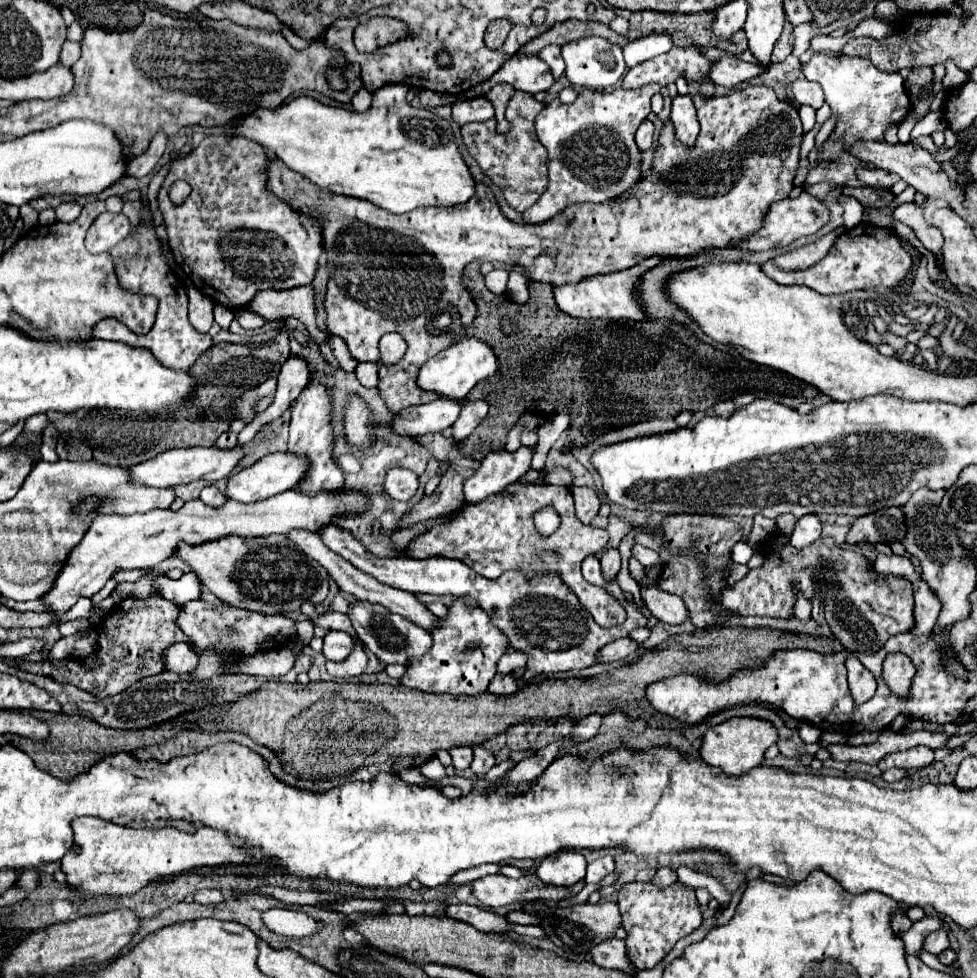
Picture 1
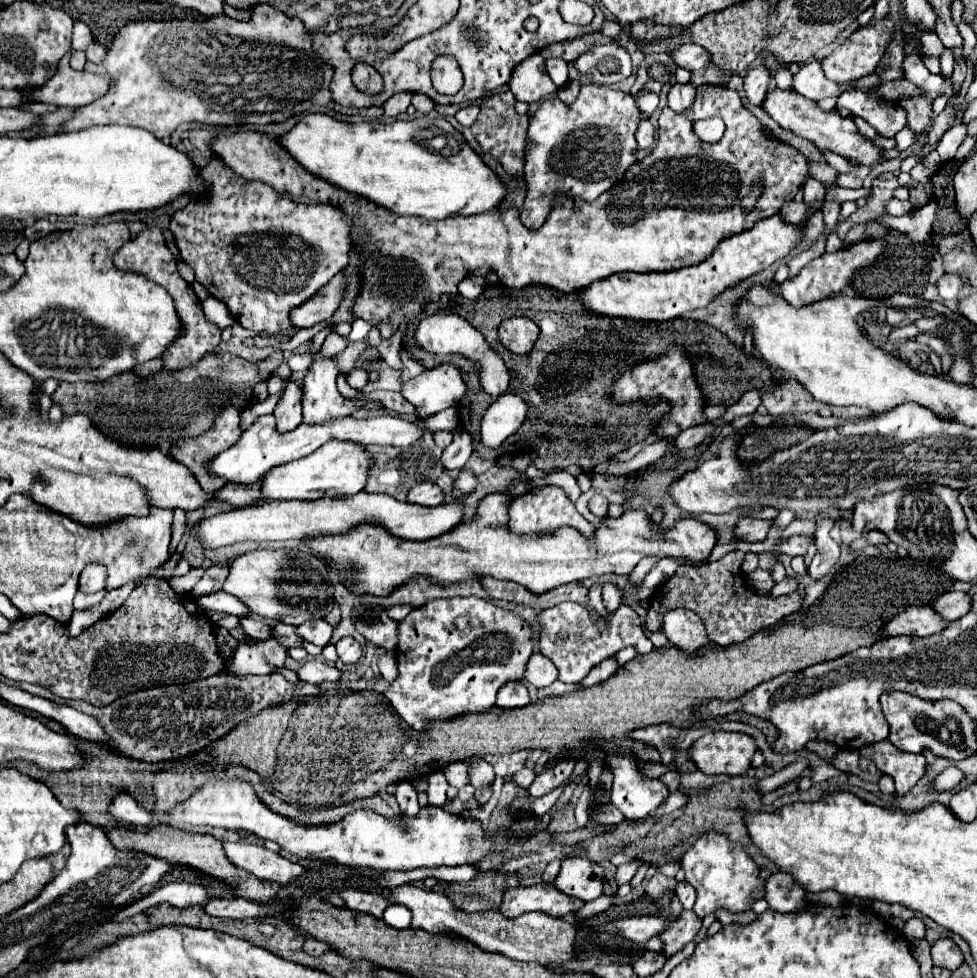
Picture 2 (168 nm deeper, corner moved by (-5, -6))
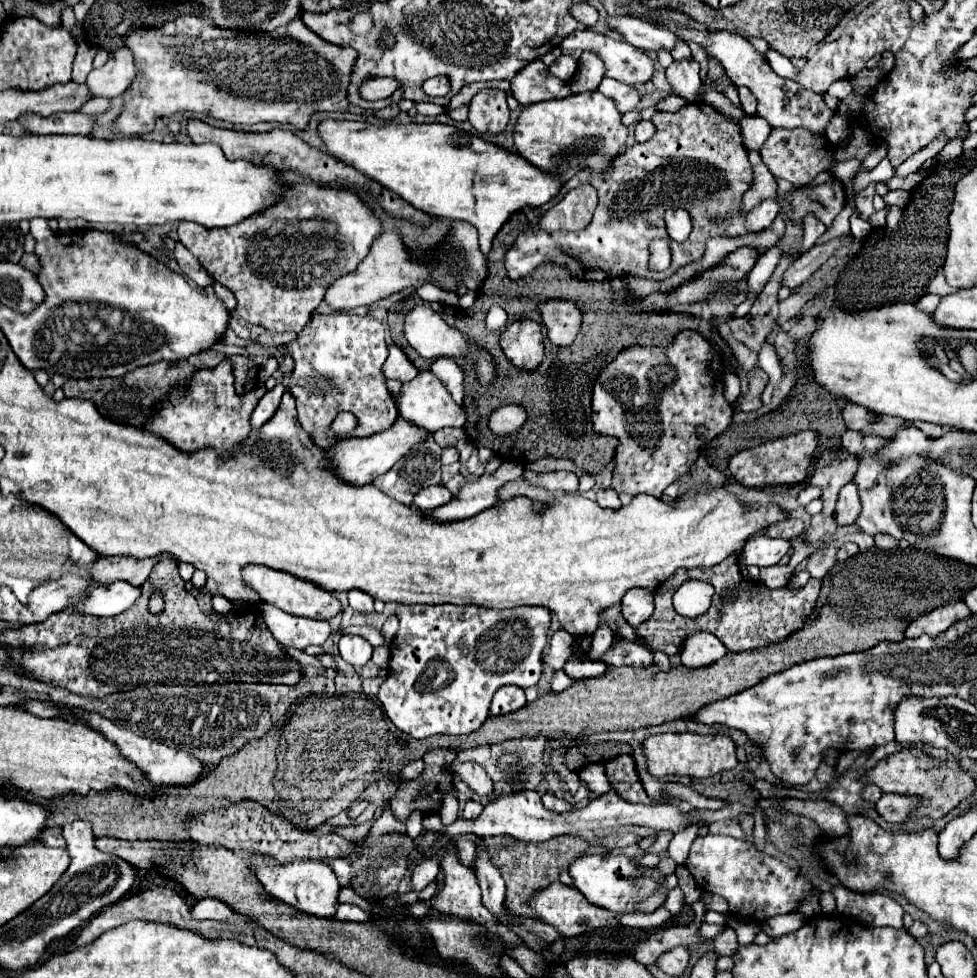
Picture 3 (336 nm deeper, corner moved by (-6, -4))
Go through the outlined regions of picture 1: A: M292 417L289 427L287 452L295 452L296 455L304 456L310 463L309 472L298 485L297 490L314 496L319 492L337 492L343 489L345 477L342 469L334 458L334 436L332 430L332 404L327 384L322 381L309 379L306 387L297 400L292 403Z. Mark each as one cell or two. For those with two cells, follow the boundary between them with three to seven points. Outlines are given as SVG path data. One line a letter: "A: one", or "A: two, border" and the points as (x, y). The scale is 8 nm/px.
A: one

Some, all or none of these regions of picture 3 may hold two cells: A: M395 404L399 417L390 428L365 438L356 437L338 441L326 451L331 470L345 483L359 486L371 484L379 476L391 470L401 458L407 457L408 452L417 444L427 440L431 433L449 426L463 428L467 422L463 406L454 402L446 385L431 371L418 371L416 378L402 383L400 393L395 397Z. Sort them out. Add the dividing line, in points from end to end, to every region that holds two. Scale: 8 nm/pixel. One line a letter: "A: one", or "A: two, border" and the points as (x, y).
A: two, border (399, 417), (401, 416), (424, 427), (430, 433)

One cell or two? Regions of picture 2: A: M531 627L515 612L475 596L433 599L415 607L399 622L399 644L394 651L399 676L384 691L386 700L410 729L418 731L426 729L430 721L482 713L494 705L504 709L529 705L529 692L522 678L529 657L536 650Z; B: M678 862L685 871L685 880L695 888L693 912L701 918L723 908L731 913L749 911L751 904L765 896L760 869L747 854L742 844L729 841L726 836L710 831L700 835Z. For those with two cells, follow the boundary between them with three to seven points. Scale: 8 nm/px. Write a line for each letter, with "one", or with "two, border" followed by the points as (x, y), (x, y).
A: two, border (521, 681), (507, 681), (496, 693), (496, 704)
B: one

